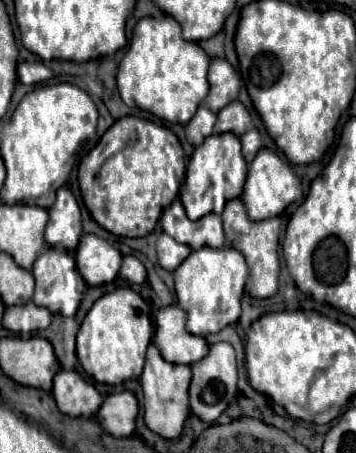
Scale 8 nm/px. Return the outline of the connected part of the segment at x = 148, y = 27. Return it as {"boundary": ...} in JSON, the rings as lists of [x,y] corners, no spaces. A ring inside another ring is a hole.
{"boundary":[[[143,17],[135,25],[129,51],[119,65],[117,87],[121,99],[129,107],[139,107],[169,123],[185,125],[209,91],[209,61],[211,59],[197,43],[181,39],[181,27],[171,17],[165,17],[163,21]]]}

